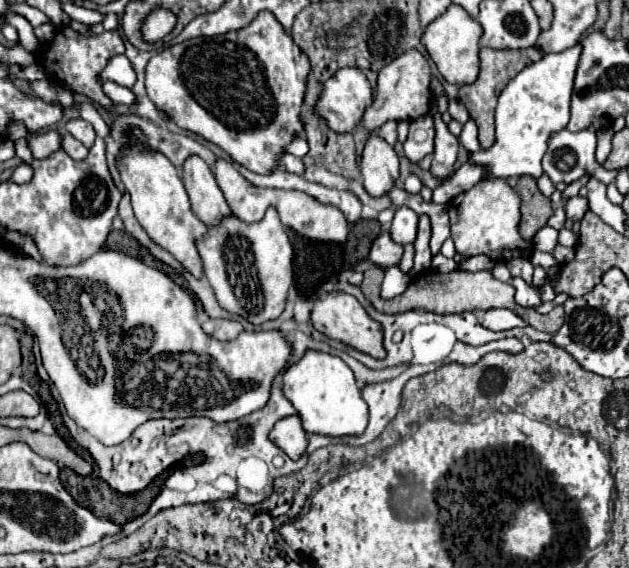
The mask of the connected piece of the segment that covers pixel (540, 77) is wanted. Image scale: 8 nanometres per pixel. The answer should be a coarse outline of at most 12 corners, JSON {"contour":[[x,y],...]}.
{"contour":[[581,44],[501,92],[495,142],[469,154],[485,178],[539,178],[569,122]]}

